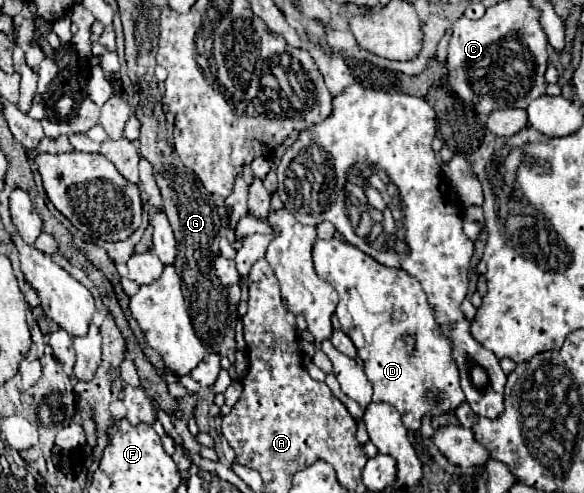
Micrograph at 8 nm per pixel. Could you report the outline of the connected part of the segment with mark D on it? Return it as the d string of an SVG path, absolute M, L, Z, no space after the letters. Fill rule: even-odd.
M338 238L316 240L312 248L312 260L316 274L322 280L330 282L340 294L336 314L340 318L342 330L354 342L358 358L364 362L364 372L374 386L374 402L392 404L402 414L402 422L406 428L420 430L424 416L454 412L466 400L460 388L460 372L452 358L452 344L442 334L434 318L434 308L428 304L426 294L422 292L416 278L412 278L402 268L388 268L376 262L372 256Z

